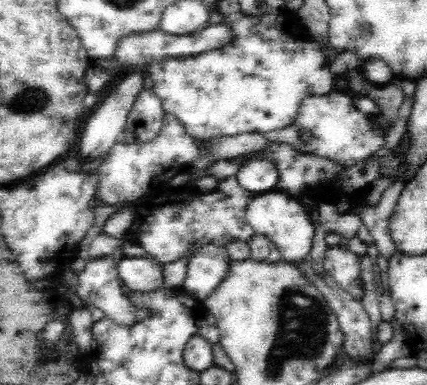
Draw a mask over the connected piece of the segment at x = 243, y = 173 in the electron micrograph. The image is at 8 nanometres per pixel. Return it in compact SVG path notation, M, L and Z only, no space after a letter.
M250 158L237 167L236 180L242 189L254 195L277 191L278 170L274 162L266 159Z

